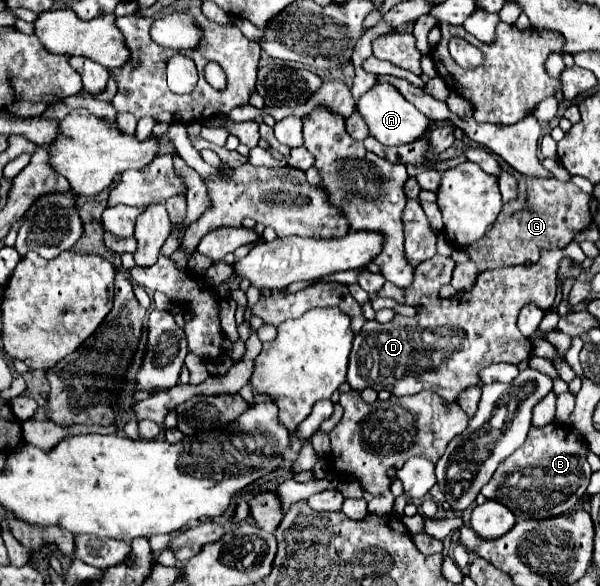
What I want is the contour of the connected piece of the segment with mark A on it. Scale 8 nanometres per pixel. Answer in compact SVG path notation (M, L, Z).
M380 81L372 89L368 89L358 99L356 111L366 121L370 135L374 139L378 139L382 145L402 145L402 143L414 141L416 137L420 137L420 133L424 133L432 125L432 119L428 119L424 113L420 113L410 101L406 101L402 97L402 93L398 89L394 89L386 81Z

